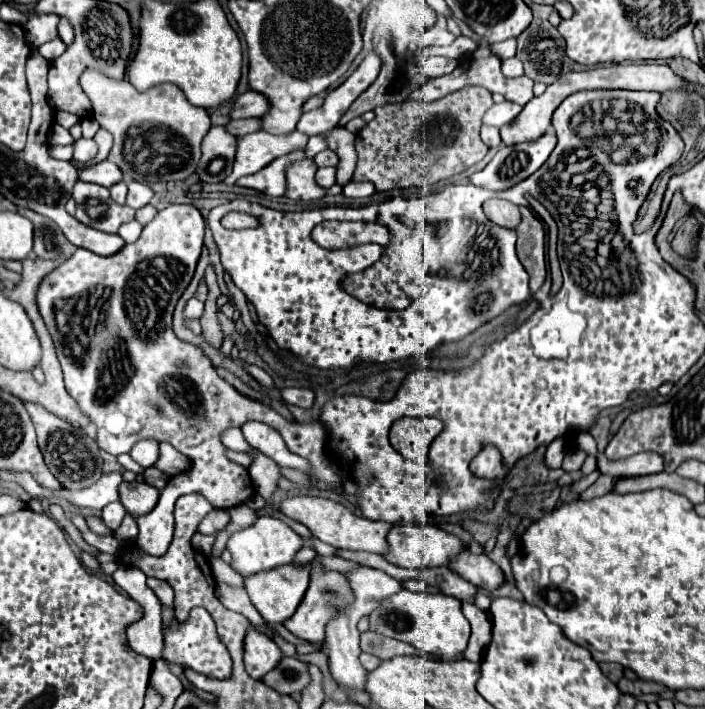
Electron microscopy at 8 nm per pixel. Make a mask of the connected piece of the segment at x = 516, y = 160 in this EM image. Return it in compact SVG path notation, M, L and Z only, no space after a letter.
M554 131L544 133L540 139L532 143L504 145L494 155L494 159L482 171L470 175L468 181L488 191L510 189L516 183L530 177L534 171L538 171L546 163L554 147L556 147Z

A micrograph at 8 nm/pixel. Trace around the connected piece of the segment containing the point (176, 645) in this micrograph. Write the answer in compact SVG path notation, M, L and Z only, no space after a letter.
M194 607L184 623L170 623L170 625L162 623L162 633L164 633L162 657L167 662L179 665L184 671L192 669L212 679L228 679L232 675L232 659L228 655L228 649L218 639L214 621L204 607Z

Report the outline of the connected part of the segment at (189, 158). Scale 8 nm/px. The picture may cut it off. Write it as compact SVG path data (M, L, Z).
M86 69L80 75L80 87L88 95L92 103L92 117L114 137L114 147L108 155L108 161L120 167L124 177L140 183L158 183L158 181L174 181L188 179L200 161L200 143L210 129L210 117L206 109L194 107L188 103L184 93L176 89L176 85L154 85L148 91L136 91L128 79L110 79L100 71Z

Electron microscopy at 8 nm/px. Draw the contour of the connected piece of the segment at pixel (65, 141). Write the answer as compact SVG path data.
M58 123L52 125L52 131L50 131L50 143L52 145L72 145L72 135L68 133L68 129L60 127Z

